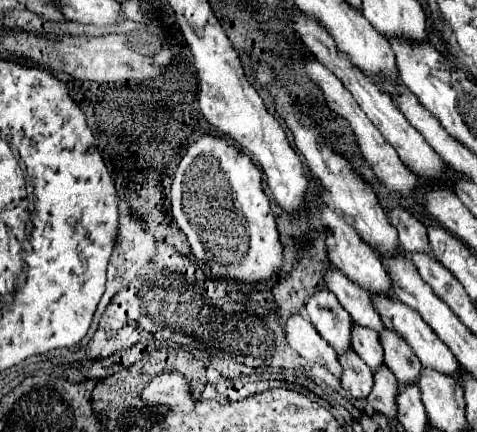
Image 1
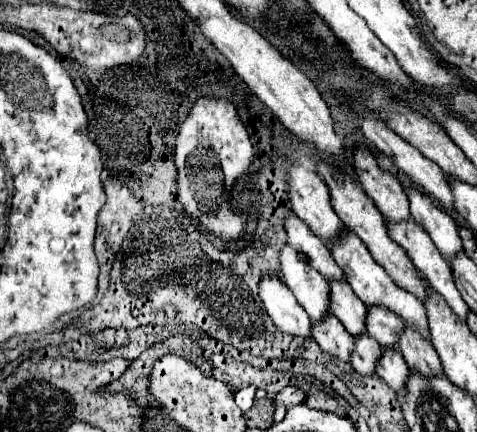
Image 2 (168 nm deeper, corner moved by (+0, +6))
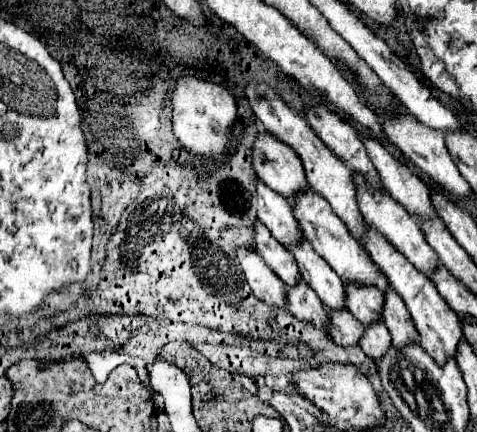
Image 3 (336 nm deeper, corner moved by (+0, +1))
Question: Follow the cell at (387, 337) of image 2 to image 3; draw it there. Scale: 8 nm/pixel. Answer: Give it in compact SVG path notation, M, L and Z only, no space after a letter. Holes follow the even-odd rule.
M346 284L346 306L354 318L364 326L370 326L372 322L382 322L384 294L374 286Z

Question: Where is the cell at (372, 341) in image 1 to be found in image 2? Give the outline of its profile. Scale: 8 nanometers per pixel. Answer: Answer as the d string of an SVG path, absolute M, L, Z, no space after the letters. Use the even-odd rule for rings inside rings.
M340 279L340 281L328 281L328 289L330 289L332 313L342 321L346 331L352 335L364 333L366 305L354 295L352 287L344 279Z

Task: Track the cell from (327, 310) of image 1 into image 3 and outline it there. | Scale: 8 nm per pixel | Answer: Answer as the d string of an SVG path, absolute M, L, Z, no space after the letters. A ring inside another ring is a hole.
M256 222L254 230L256 230L256 252L264 258L264 262L274 270L274 274L278 274L278 278L286 286L290 288L298 286L302 274L296 266L296 258L292 258L292 254L280 242L276 242L276 238L272 238L272 234L262 226L262 222Z

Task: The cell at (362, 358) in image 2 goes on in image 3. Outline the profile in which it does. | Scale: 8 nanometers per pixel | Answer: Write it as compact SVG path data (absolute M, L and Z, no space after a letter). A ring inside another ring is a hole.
M348 310L330 312L330 318L332 318L330 336L338 346L348 348L348 346L358 346L360 344L360 338L362 338L366 328Z

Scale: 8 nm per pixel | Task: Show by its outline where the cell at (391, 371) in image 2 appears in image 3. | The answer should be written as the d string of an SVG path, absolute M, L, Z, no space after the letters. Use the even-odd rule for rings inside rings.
M378 322L378 324L372 324L366 328L362 340L360 340L360 348L364 350L364 354L368 358L372 358L374 362L380 362L378 358L382 358L386 352L388 352L388 346L390 346L390 334L388 334L388 328Z

